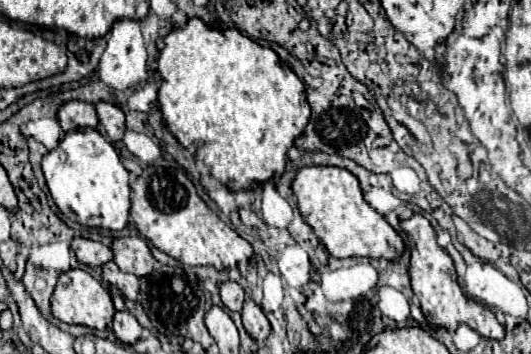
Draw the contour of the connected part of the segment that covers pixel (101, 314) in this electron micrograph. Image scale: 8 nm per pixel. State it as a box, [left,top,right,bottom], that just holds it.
[51,269,115,331]

